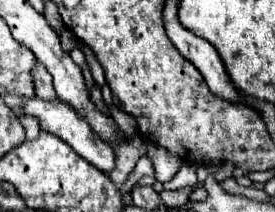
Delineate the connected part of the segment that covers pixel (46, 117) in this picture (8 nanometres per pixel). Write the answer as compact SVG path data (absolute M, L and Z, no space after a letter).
M38 96L28 98L28 100L24 100L24 114L36 118L40 124L40 130L46 130L46 132L62 138L66 144L70 144L74 148L76 154L86 158L98 170L108 174L114 168L114 150L110 148L110 144L104 142L102 138L98 138L98 134L86 124L86 120L82 120L82 116L78 116L78 112L74 112L74 108L70 108L60 98L56 98L56 100L42 100Z

